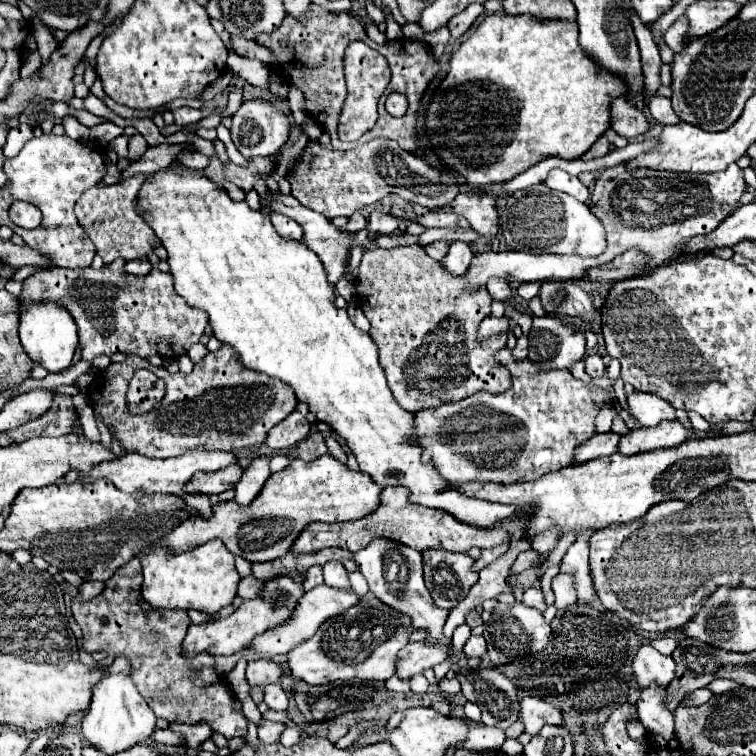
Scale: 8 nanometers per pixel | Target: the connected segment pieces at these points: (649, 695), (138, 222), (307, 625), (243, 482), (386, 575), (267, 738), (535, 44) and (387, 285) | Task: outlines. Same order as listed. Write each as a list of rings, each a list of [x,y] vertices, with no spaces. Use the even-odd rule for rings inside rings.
[[[658,684],[644,688],[638,698],[638,714],[646,730],[654,730],[654,734],[660,734],[666,742],[670,742],[674,738],[674,712],[668,710],[664,696],[666,688],[660,688]]]
[[[134,174],[126,178],[124,182],[112,184],[112,186],[94,186],[86,190],[80,200],[76,202],[76,216],[88,236],[92,238],[96,252],[102,256],[104,264],[124,258],[124,260],[134,260],[134,258],[148,258],[154,248],[160,244],[160,240],[154,236],[152,228],[144,220],[144,216],[138,212],[138,192],[142,184],[146,182],[146,174]],[[110,212],[120,212],[120,214],[110,214]]]
[[[326,584],[316,586],[314,590],[304,594],[304,600],[298,602],[290,622],[272,628],[260,636],[254,638],[252,648],[262,654],[262,656],[276,656],[276,654],[288,654],[296,644],[300,644],[302,640],[308,640],[324,620],[330,620],[332,616],[340,616],[340,612],[346,612],[348,608],[352,608],[352,604],[358,604],[360,596],[354,590],[340,590],[340,588],[328,588]]]
[[[260,456],[256,460],[252,460],[252,464],[244,470],[240,482],[236,484],[236,496],[234,500],[240,506],[248,506],[252,504],[252,500],[260,494],[260,490],[264,488],[266,480],[270,478],[270,468],[268,468],[268,458]]]
[[[376,538],[366,548],[354,554],[354,562],[358,572],[366,578],[370,586],[370,594],[380,602],[408,614],[412,618],[414,628],[426,628],[428,634],[442,634],[442,626],[448,618],[448,610],[442,610],[434,604],[428,588],[422,578],[422,554],[404,544],[396,544],[394,540]]]
[[[262,718],[260,724],[258,724],[258,736],[260,736],[260,740],[264,740],[264,742],[278,742],[280,734],[284,732],[284,728],[286,728],[286,724],[268,722],[268,720]]]
[[[492,14],[492,16],[484,18],[484,22],[476,28],[476,32],[470,38],[466,38],[456,52],[452,52],[448,64],[450,64],[448,74],[436,88],[436,92],[428,104],[428,110],[426,110],[426,140],[428,140],[430,152],[440,160],[442,168],[450,170],[454,176],[460,176],[470,190],[484,190],[490,184],[508,182],[514,176],[526,172],[530,166],[534,166],[540,160],[550,158],[550,156],[558,156],[564,160],[578,160],[610,126],[608,110],[610,110],[612,98],[618,98],[624,94],[624,84],[618,78],[614,78],[612,74],[604,72],[600,66],[596,68],[596,64],[580,50],[576,22],[560,22],[560,20],[540,22],[532,16]]]
[[[418,244],[396,246],[390,250],[368,250],[358,270],[360,274],[356,278],[356,292],[362,296],[362,312],[370,320],[370,336],[378,346],[380,366],[400,406],[416,414],[428,406],[462,400],[478,390],[504,392],[510,388],[510,372],[494,360],[494,352],[506,344],[506,334],[482,340],[476,338],[478,324],[490,314],[492,302],[486,288],[462,292],[464,280],[444,272],[440,264],[432,260]]]

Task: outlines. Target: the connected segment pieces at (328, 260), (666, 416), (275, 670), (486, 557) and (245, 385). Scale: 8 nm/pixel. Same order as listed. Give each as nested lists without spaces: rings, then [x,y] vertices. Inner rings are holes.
[[[272,194],[270,206],[272,206],[274,212],[280,212],[280,214],[296,220],[296,222],[304,228],[304,244],[306,244],[312,252],[316,252],[316,254],[320,256],[320,260],[322,260],[322,264],[324,264],[324,268],[326,268],[326,272],[328,272],[328,280],[330,280],[332,284],[336,284],[338,278],[340,278],[340,276],[344,274],[344,270],[346,270],[346,264],[348,264],[346,258],[348,258],[348,254],[350,254],[350,246],[352,246],[352,240],[354,240],[356,234],[344,232],[344,230],[336,228],[336,226],[332,224],[332,220],[328,220],[324,214],[318,214],[318,212],[314,212],[314,210],[310,210],[310,208],[304,208],[294,196],[284,196],[284,194],[274,196],[274,194]]]
[[[634,390],[632,394],[626,396],[626,402],[628,402],[630,416],[642,426],[656,426],[662,420],[674,420],[676,418],[674,408],[654,394]]]
[[[254,660],[254,662],[248,662],[246,680],[248,680],[250,688],[274,684],[274,682],[278,682],[280,676],[282,676],[282,668],[276,662],[270,662],[270,660]]]
[[[500,544],[500,546],[496,546],[496,548],[488,548],[488,550],[482,550],[482,556],[474,562],[474,566],[472,566],[472,570],[476,570],[476,572],[480,572],[482,568],[486,568],[488,564],[492,564],[492,560],[498,560],[504,552],[508,550],[508,544]]]
[[[222,346],[218,352],[204,356],[202,362],[194,364],[190,374],[170,374],[166,368],[152,366],[140,356],[128,356],[126,362],[110,364],[102,374],[100,386],[94,382],[90,404],[102,414],[104,424],[114,424],[116,436],[126,452],[138,452],[150,458],[180,456],[190,450],[240,450],[264,444],[268,432],[294,412],[294,392],[288,384],[270,378],[266,374],[246,370],[236,358],[230,346]],[[138,368],[148,368],[156,376],[166,378],[168,392],[162,404],[142,416],[134,416],[126,408],[126,390],[132,374]]]

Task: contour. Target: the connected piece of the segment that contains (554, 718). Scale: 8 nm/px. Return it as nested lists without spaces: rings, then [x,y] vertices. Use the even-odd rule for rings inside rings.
[[[528,696],[520,700],[520,722],[524,724],[524,732],[534,736],[546,724],[562,724],[562,714],[552,704]]]

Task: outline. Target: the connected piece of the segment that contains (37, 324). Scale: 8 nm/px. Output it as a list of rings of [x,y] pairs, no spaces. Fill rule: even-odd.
[[[34,304],[30,308],[24,308],[24,312],[20,312],[18,336],[28,358],[34,364],[46,368],[48,372],[60,372],[72,364],[72,358],[78,346],[78,332],[66,308],[58,304]]]

